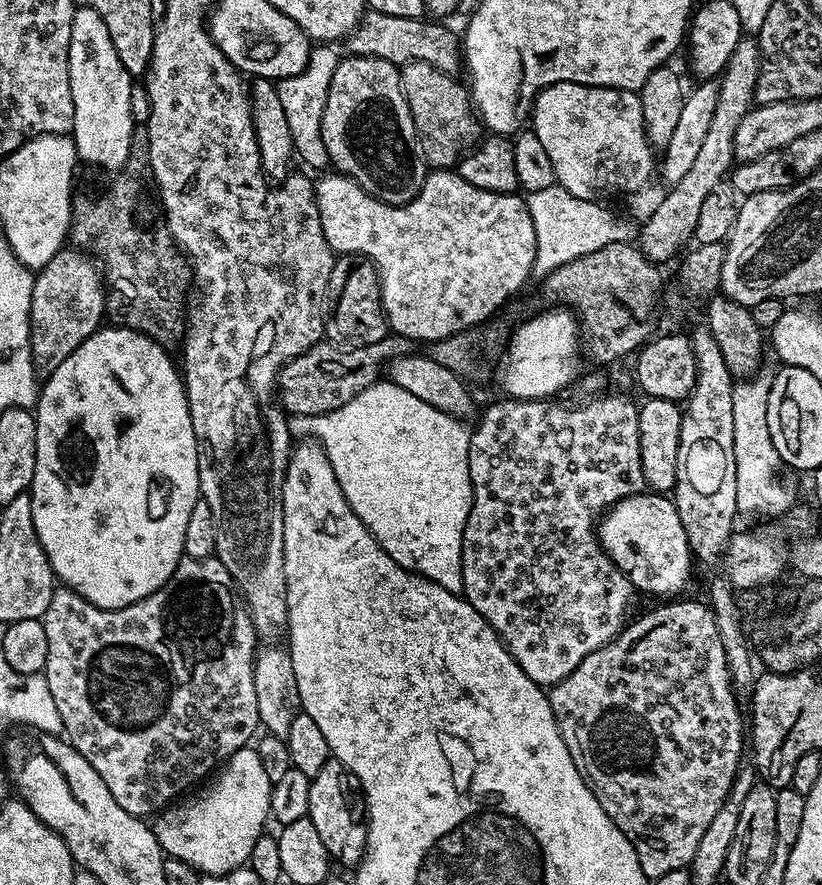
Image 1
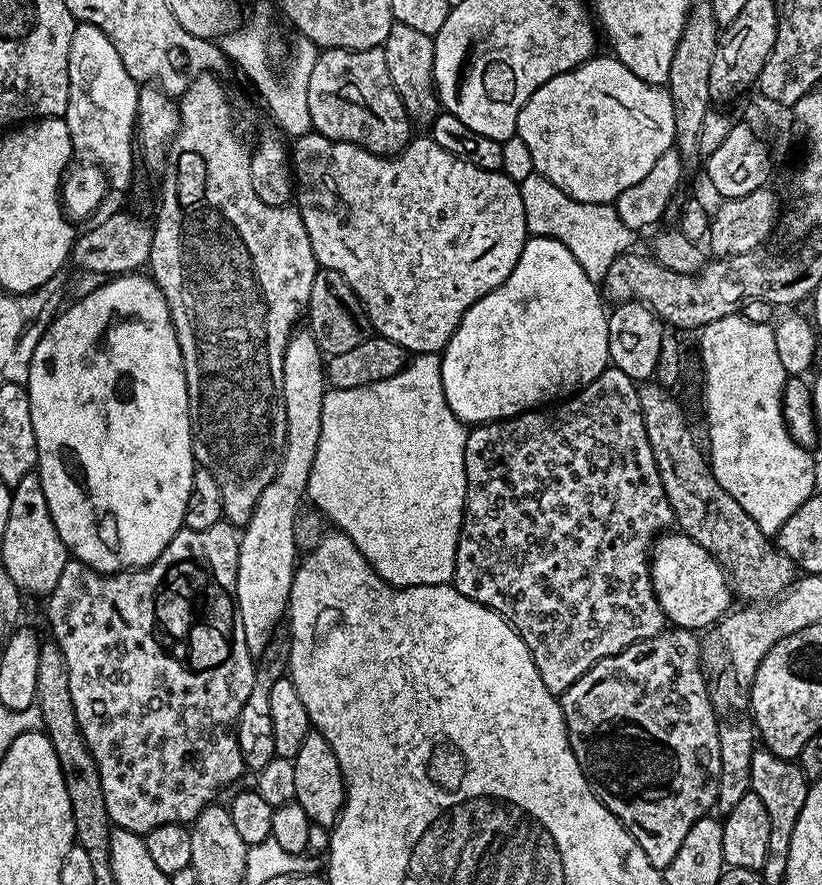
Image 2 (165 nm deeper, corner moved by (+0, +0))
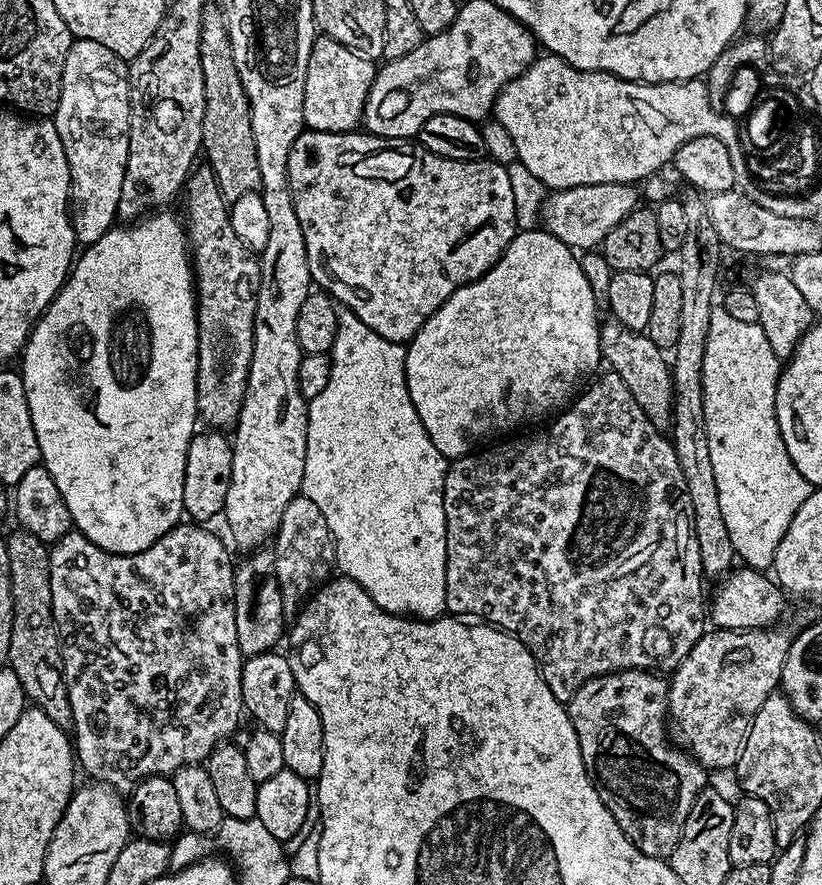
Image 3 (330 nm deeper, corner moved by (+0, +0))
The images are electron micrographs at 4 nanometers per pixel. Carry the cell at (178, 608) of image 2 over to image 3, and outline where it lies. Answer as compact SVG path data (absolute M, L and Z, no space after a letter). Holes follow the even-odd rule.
M181 522L181 523L179 523L179 524L177 524L177 525L176 525L176 527L175 527L175 528L172 528L172 529L171 529L171 530L169 530L169 531L168 531L168 533L166 533L166 534L165 534L165 535L164 535L164 536L163 536L163 537L162 537L162 538L158 538L158 542L154 542L154 546L150 546L150 547L149 547L149 548L147 548L147 549L146 549L146 550L142 550L142 551L141 551L141 552L139 552L139 553L138 553L138 554L114 554L114 553L113 553L113 552L107 552L107 551L106 551L106 550L102 550L102 546L94 546L94 542L90 542L90 538L86 538L86 537L85 537L85 536L83 536L83 534L82 534L82 533L81 533L81 532L78 532L78 531L75 531L75 530L73 530L73 531L71 531L71 532L67 532L67 534L65 534L65 536L64 536L64 537L62 537L62 539L60 539L60 540L58 540L58 541L56 541L56 543L55 543L55 544L53 544L53 545L51 545L51 548L50 548L50 551L49 551L49 553L48 553L48 557L49 557L49 558L50 558L50 594L51 594L51 595L52 595L52 609L53 609L53 610L54 610L54 622L55 622L55 623L56 623L56 629L57 629L57 630L58 630L58 634L59 634L59 635L60 635L60 649L61 649L61 650L62 650L62 662L63 662L63 663L64 663L64 685L65 685L65 686L66 686L66 690L67 690L67 691L68 691L68 697L69 697L69 698L70 698L70 710L71 710L71 711L72 711L72 722L73 722L73 725L74 725L74 756L75 756L75 759L76 759L76 760L77 760L77 761L78 761L78 764L79 764L79 767L80 767L80 768L81 768L81 769L83 769L83 771L84 771L84 768L85 768L85 770L86 770L86 771L88 771L88 772L89 772L89 774L90 774L90 775L92 775L92 776L89 776L89 777L92 777L92 778L99 778L99 779L100 779L100 780L101 780L101 781L103 781L103 783L104 783L104 784L105 784L105 785L107 785L107 787L109 787L109 788L111 788L111 789L113 789L113 790L115 790L115 791L116 791L116 792L117 792L117 793L120 793L120 794L127 794L127 793L129 793L129 792L131 792L131 791L132 791L132 789L133 789L133 788L135 788L135 786L136 786L136 783L138 783L138 781L140 781L140 780L145 780L145 779L146 779L146 777L147 777L147 776L166 776L166 777L171 777L171 775L172 775L172 773L173 773L173 772L177 772L177 770L178 770L178 769L180 769L180 768L184 768L184 767L186 767L186 766L187 766L187 765L188 765L188 764L199 764L199 763L201 763L201 762L204 762L204 761L207 761L207 758L208 758L208 755L210 755L210 753L212 753L212 751L214 751L214 749L215 749L215 748L217 748L217 747L218 747L218 746L219 746L219 745L220 745L220 744L222 744L222 743L225 743L225 741L227 741L227 740L228 740L228 739L229 739L229 737L231 737L231 736L228 736L228 735L230 735L230 734L231 734L231 732L232 732L232 731L234 731L234 730L235 730L235 728L236 728L236 727L238 727L238 726L239 726L239 724L240 724L240 716L241 716L241 717L242 717L242 713L243 713L243 712L244 712L244 703L243 703L243 702L242 702L242 666L243 666L243 665L244 665L244 662L245 662L245 659L246 659L246 657L244 657L244 655L242 655L242 653L241 653L241 652L240 652L240 647L239 647L239 646L238 646L238 630L237 630L237 629L236 629L236 627L235 627L235 626L234 626L234 578L235 578L235 577L236 577L236 574L235 574L235 571L234 571L234 560L231 560L231 558L230 558L230 557L228 557L228 548L229 548L229 545L228 545L228 544L227 544L227 543L225 543L225 544L226 544L226 545L224 545L224 544L223 544L223 542L222 542L222 541L220 541L220 540L219 540L219 538L218 538L218 537L216 537L216 536L215 536L215 534L214 534L214 533L212 533L212 532L211 532L211 530L210 530L210 529L208 529L208 528L211 528L211 527L208 527L208 526L201 526L201 525L200 525L200 524L199 524L199 523L196 523L196 522Z

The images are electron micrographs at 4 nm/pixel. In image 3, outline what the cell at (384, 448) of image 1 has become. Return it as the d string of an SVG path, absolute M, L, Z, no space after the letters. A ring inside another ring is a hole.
M337 307L336 317L340 325L336 331L334 344L330 353L332 369L330 382L326 382L326 390L308 401L308 429L306 430L306 470L302 474L302 494L322 510L322 518L326 518L326 526L332 535L332 544L336 548L335 567L343 575L356 582L382 610L392 612L396 616L406 616L418 620L435 620L446 612L446 514L444 513L444 483L448 473L449 461L430 442L430 434L426 434L426 426L422 426L422 418L418 418L418 410L414 410L414 402L410 402L410 390L406 386L406 354L407 347L398 342L390 342L382 338L382 334L374 334L366 322L362 322L349 308Z

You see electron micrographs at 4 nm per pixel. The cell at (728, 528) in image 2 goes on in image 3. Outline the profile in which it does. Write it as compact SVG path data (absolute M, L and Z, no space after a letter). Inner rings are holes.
M608 318L600 325L600 354L603 363L626 382L626 390L634 394L634 402L642 406L646 418L658 429L671 429L672 370L665 349L654 346L644 332L635 332Z

